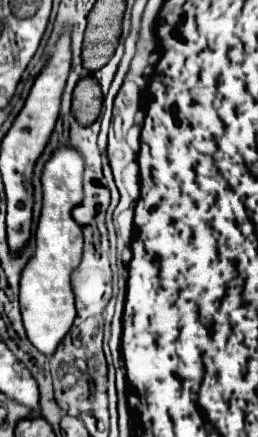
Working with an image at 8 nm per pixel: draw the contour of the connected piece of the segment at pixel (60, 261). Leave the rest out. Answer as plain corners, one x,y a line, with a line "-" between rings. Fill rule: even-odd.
58,148
42,172
44,206
36,228
36,252
20,278
20,310
28,340
44,356
52,356
70,330
76,308
70,288
70,274
82,260
82,230
72,218
72,210
82,202
84,160
72,148

